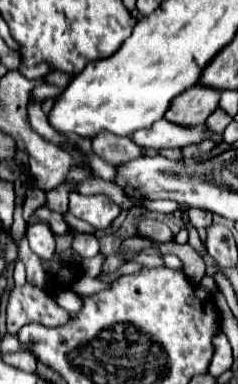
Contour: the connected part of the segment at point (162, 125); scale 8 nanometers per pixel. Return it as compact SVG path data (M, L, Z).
M167 119L155 121L147 129L139 129L131 135L133 143L139 145L141 149L171 149L171 147L187 147L193 143L201 143L203 139L211 139L221 143L221 135L207 135L205 125L199 127L177 127L175 123L169 123Z

